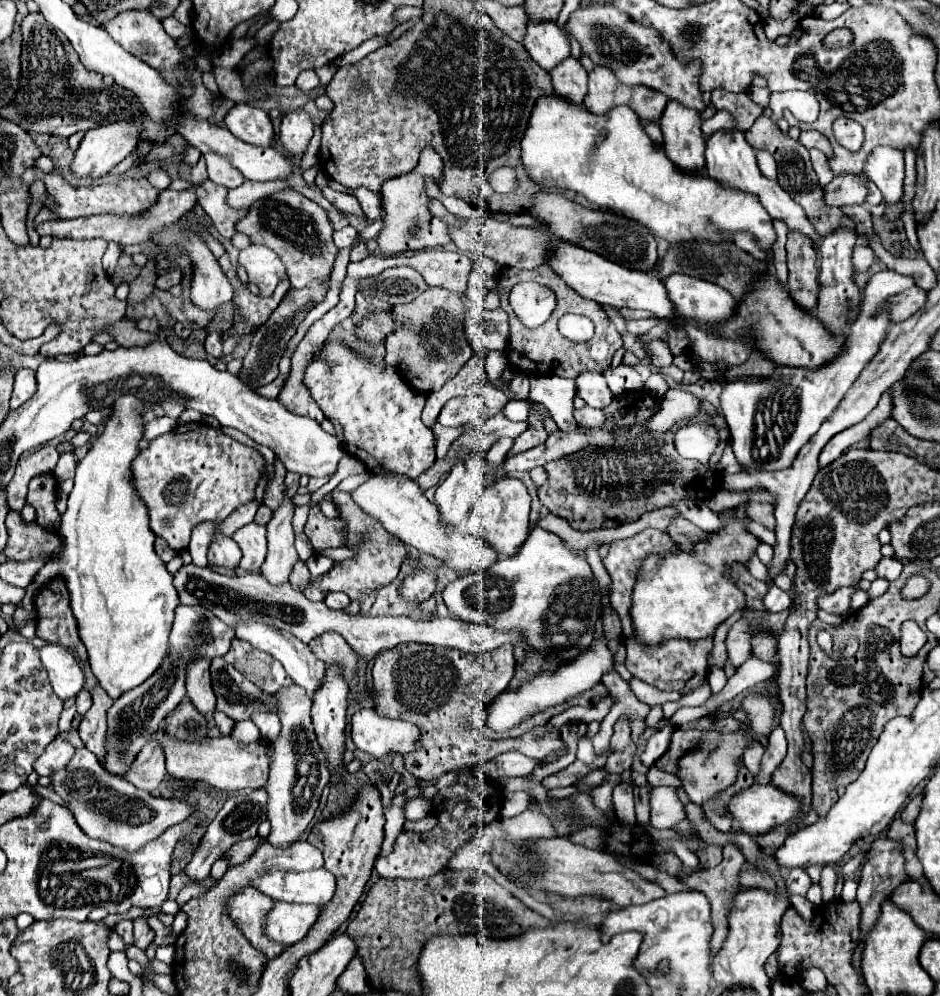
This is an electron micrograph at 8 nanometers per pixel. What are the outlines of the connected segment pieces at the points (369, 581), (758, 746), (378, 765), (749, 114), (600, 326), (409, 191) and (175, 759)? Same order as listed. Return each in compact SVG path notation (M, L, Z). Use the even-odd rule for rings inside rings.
M336 488L332 492L332 500L342 508L342 518L348 522L348 546L352 550L356 550L358 554L350 560L344 560L340 566L334 566L324 576L316 578L314 584L308 590L304 590L304 595L308 596L310 600L318 602L318 600L324 600L324 596L330 594L330 592L346 592L350 596L350 600L360 600L362 602L362 612L368 612L372 602L374 602L376 590L380 586L392 582L398 576L400 564L406 558L406 550L396 536L392 536L390 532L386 532L382 528L382 524L378 524L378 520L374 520L370 514L362 512L362 508L358 508L354 504L354 500L348 492L340 492ZM362 538L370 538L370 540L362 542ZM358 540L362 542L360 546L358 546Z
M755 741L748 750L744 752L744 762L746 762L746 766L750 768L750 772L754 775L754 778L756 778L756 775L760 770L760 762L764 751L762 744Z
M370 760L362 772L368 776L368 780L378 788L378 792L382 794L382 804L384 808L390 806L392 798L394 798L394 792L396 792L396 786L400 784L402 776L390 766L390 764L384 764L380 760Z
M714 90L712 92L712 106L716 110L726 110L734 118L734 128L740 132L746 132L764 112L764 108L748 98L746 92L734 94L726 90Z
M538 268L536 272L536 280L540 284L546 284L550 286L552 290L556 290L556 298L558 298L558 306L554 308L552 316L548 318L548 342L528 342L528 340L534 340L534 336L528 334L528 330L524 328L522 322L518 322L518 318L514 316L512 308L508 308L508 322L510 322L510 342L508 342L508 348L506 348L506 356L508 356L508 362L510 366L514 366L518 372L524 372L524 374L532 374L532 376L538 376L538 374L556 374L556 376L562 376L562 378L576 378L580 372L586 372L586 370L592 370L592 372L602 372L610 366L614 354L618 348L622 348L622 336L618 334L616 326L612 324L612 320L606 316L606 312L602 310L602 306L594 300L588 300L588 298L582 298L576 290L572 290L552 268L548 268L548 276L546 280L542 278L542 268ZM564 314L584 314L584 316L590 316L590 320L594 322L596 326L596 340L588 340L588 342L582 342L582 344L574 344L566 338L562 338L562 334L558 332L558 318L564 316Z
M424 148L418 166L414 172L392 178L384 182L382 186L382 208L386 212L384 216L384 230L378 234L378 244L384 254L398 254L404 250L420 250L420 248L434 248L444 246L450 242L448 224L440 218L436 218L430 210L430 196L426 194L426 178L432 178L436 184L442 182L442 158L434 148Z
M162 730L154 732L150 740L158 740L164 746L166 754L166 770L170 776L180 780L196 780L216 786L220 790L242 790L242 788L264 788L270 770L270 756L268 756L268 742L260 738L252 744L238 744L230 736L224 738L208 738L202 742L180 742L162 734Z

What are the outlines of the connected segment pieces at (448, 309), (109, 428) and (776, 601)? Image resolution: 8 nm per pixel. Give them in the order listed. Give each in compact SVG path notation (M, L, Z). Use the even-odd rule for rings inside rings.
M428 288L410 304L394 306L394 318L402 326L386 338L386 362L400 370L400 374L412 384L414 390L430 394L440 390L448 380L452 380L458 370L474 356L462 328L464 320L462 298L444 288Z
M124 394L120 396L118 400L114 400L112 404L112 412L110 412L110 418L106 420L104 424L104 432L98 434L98 438L92 442L88 454L78 462L78 468L76 468L76 478L74 478L74 490L70 492L68 496L68 510L66 514L62 516L62 522L60 522L60 536L64 540L64 546L62 546L62 552L60 556L56 556L54 560L50 560L40 572L38 576L34 578L37 583L44 584L50 580L52 576L60 575L66 582L66 588L70 592L70 608L78 620L78 630L80 630L80 638L88 650L88 660L90 660L90 666L92 666L92 672L94 676L98 678L100 686L108 692L110 698L120 698L124 692L140 686L142 682L146 682L162 664L162 660L166 660L166 652L170 652L170 644L168 644L168 634L170 634L170 628L172 628L172 620L174 620L174 610L176 606L180 604L180 598L178 598L178 592L172 584L172 574L166 570L166 564L160 560L160 556L154 552L154 532L150 530L148 526L148 508L146 504L142 504L140 496L136 494L136 488L134 488L134 482L132 482L132 460L140 454L140 448L138 448L138 442L142 440L144 436L144 422L142 422L142 406L144 402L138 400L134 394Z
M772 586L770 592L766 594L764 598L764 606L770 610L770 612L784 612L788 606L790 606L790 594L788 592L782 592L780 588Z

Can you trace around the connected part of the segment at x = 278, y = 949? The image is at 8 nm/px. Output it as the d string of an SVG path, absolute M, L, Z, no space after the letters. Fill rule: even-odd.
M242 888L232 900L230 900L230 918L236 922L236 926L244 932L244 936L266 956L266 964L270 958L280 956L286 946L270 940L264 934L264 922L266 912L270 912L270 906L274 906L276 900L270 900L268 896L262 896L256 888Z

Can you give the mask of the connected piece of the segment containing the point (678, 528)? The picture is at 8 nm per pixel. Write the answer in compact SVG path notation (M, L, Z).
M678 516L674 518L674 522L668 526L666 530L674 540L678 540L680 548L684 552L692 552L692 544L698 544L698 542L706 542L710 538L710 534L706 530L700 530L698 526L694 526L692 522L688 522L686 518Z

